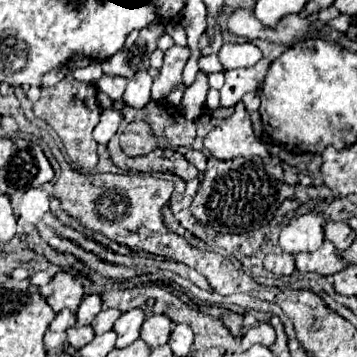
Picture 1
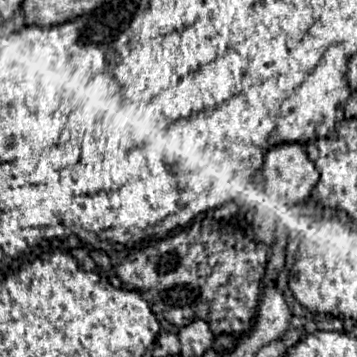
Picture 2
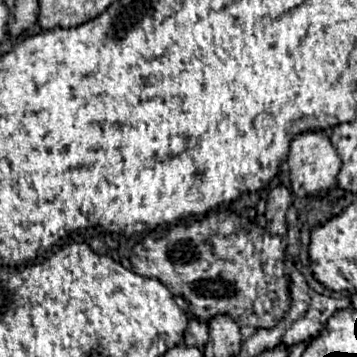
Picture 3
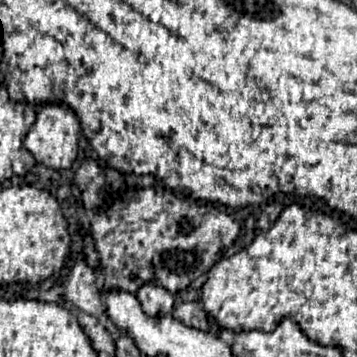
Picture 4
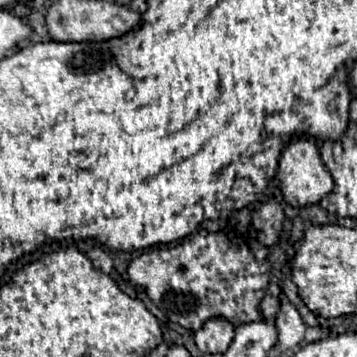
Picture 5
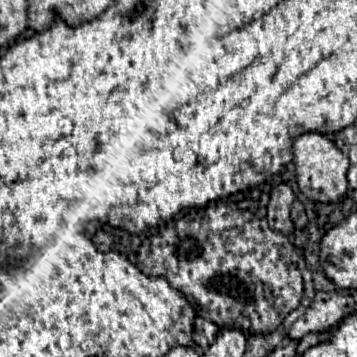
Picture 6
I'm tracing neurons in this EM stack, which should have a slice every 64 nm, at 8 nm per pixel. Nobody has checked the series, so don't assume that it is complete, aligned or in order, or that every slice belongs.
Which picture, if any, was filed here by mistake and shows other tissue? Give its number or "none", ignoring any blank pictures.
1

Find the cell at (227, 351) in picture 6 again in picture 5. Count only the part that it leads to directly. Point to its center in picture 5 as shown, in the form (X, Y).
(217, 335)

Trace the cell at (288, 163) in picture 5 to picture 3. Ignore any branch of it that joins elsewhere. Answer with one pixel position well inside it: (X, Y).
(314, 167)

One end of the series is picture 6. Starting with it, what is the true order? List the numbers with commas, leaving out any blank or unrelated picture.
6, 3, 2, 4, 5

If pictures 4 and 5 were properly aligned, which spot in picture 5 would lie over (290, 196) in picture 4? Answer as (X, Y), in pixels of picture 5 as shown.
(77, 243)

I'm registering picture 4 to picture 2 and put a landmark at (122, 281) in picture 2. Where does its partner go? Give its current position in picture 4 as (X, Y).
(231, 243)

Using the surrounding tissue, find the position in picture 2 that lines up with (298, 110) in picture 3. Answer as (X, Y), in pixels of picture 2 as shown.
(276, 127)

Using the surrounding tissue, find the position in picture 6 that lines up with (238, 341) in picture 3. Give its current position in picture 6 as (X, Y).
(241, 338)

